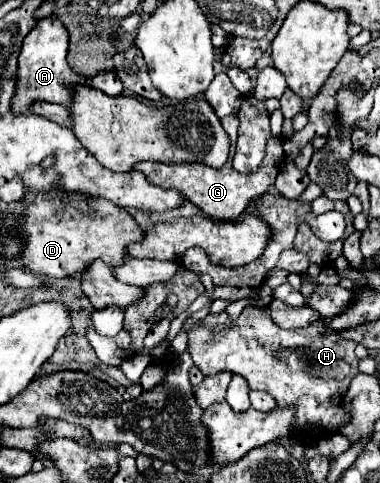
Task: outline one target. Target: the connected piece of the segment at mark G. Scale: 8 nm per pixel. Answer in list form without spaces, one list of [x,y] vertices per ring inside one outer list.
[[[271,135],[266,145],[266,155],[263,159],[263,165],[249,175],[241,175],[231,167],[231,159],[221,167],[221,169],[211,169],[205,165],[165,165],[165,163],[153,163],[153,161],[143,161],[137,163],[133,169],[145,173],[145,177],[163,189],[177,189],[181,191],[187,201],[197,205],[205,215],[221,221],[235,221],[247,207],[249,201],[265,195],[269,187],[275,183],[275,177],[279,173],[279,165],[285,159],[283,151],[283,139]]]

